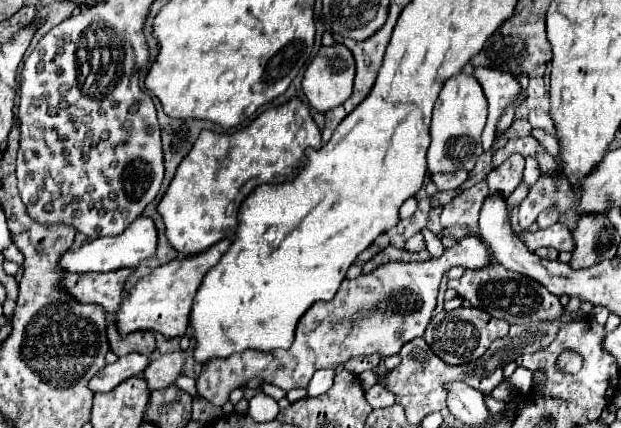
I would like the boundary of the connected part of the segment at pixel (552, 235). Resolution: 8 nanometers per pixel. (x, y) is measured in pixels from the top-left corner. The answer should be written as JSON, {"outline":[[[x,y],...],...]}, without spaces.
{"outline":[[[513,217],[511,225],[513,225],[513,233],[525,243],[525,247],[529,251],[535,251],[539,247],[553,247],[553,249],[559,249],[559,251],[571,251],[573,249],[571,231],[561,223],[555,223],[555,225],[547,227],[547,229],[539,229],[535,233],[521,229],[517,225],[517,217]]]}

